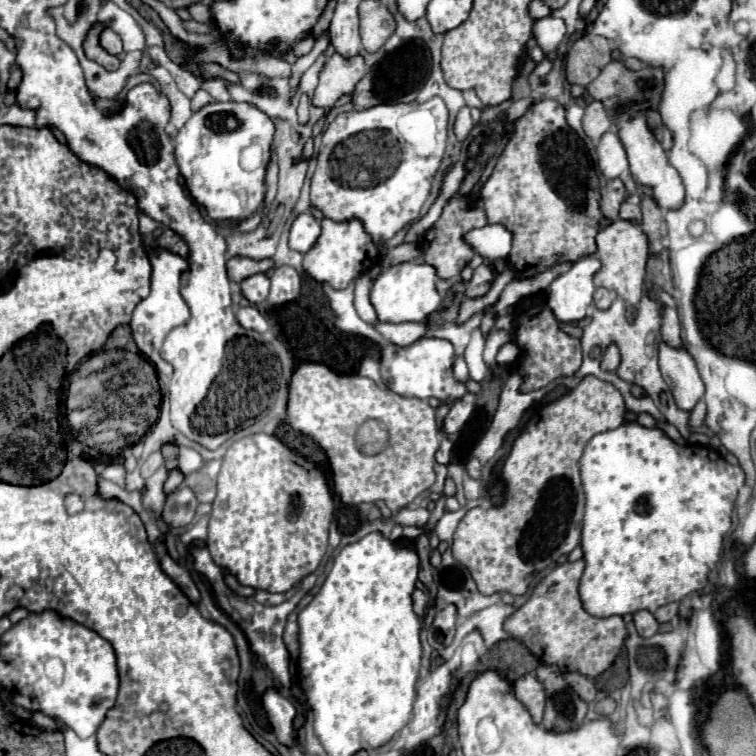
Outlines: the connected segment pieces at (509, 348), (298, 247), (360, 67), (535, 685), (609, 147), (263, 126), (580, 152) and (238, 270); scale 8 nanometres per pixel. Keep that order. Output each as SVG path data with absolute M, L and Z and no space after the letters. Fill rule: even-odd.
M508 342L508 344L504 344L504 346L500 348L500 352L498 352L498 356L496 356L496 362L498 362L498 364L512 364L512 362L516 362L520 356L521 351L520 348L516 346L516 342Z
M302 212L296 216L290 228L290 248L296 252L308 252L320 236L320 222L310 214Z
M340 54L330 56L320 70L320 82L314 90L312 104L326 110L332 108L340 96L354 92L354 86L362 80L364 74L366 64L362 56L354 58L342 58Z
M530 672L514 682L514 694L516 698L530 710L536 724L542 722L544 714L544 688L538 682L538 678Z
M606 132L600 138L598 164L600 164L602 174L606 174L608 178L618 178L624 170L628 170L626 152L624 152L622 142L618 140L618 136L614 132Z
M212 102L184 124L176 136L176 162L180 174L186 180L190 196L204 206L206 216L218 224L226 226L230 222L242 222L252 218L266 196L266 168L270 162L272 140L276 124L274 120L248 102ZM212 114L232 114L238 118L240 126L232 132L218 130L210 126Z
M542 98L532 104L524 116L514 122L514 132L500 154L492 176L482 186L482 202L488 224L504 224L514 234L510 252L510 266L518 278L524 274L538 274L560 260L580 260L596 252L596 234L600 230L602 212L598 206L598 176L586 144L580 142L576 132L566 124L564 106L552 98Z
M230 258L228 260L228 278L234 282L244 280L246 276L258 274L258 272L266 272L270 268L274 268L274 260L266 258L266 260L250 260L250 258Z

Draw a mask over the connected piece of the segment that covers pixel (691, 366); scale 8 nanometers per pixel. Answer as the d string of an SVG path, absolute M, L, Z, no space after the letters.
M666 342L658 344L658 356L662 378L666 380L678 408L690 412L704 394L704 382L694 358L682 346L674 348Z

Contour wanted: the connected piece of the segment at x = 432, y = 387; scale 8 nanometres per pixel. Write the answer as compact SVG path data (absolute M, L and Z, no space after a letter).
M420 338L414 344L400 348L400 346L386 346L382 350L380 368L382 368L382 380L384 384L394 390L400 396L416 396L416 398L438 398L440 402L456 402L460 400L468 390L464 384L456 382L452 376L452 358L454 350L448 340L438 338Z

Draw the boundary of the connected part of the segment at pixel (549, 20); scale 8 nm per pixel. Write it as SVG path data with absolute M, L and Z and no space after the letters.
M546 16L534 22L534 38L538 42L538 46L544 52L554 52L554 48L558 48L564 40L566 34L566 24L562 18L554 18L554 16Z

